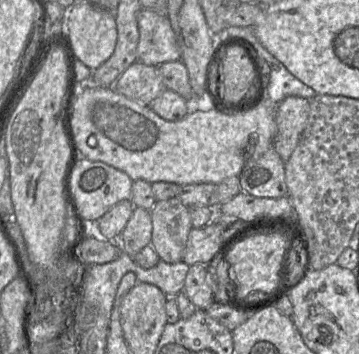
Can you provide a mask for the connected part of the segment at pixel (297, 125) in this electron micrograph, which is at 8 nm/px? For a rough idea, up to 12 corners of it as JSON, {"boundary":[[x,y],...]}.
{"boundary":[[288,96],[276,107],[273,147],[284,162],[297,147],[310,100]]}

